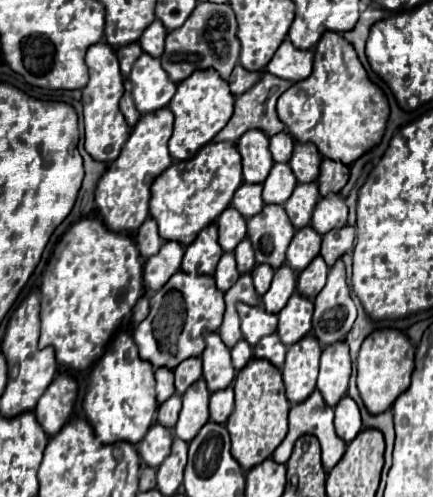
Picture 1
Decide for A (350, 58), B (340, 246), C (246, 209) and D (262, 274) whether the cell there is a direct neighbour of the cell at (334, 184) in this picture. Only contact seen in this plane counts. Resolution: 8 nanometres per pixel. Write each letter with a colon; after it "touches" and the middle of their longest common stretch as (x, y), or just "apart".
A: touches (336, 160)
B: apart
C: apart
D: apart

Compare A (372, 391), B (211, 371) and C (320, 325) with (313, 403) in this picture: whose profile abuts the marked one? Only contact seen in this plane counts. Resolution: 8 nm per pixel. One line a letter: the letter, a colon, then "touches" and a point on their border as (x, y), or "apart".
A: apart
B: apart
C: apart

